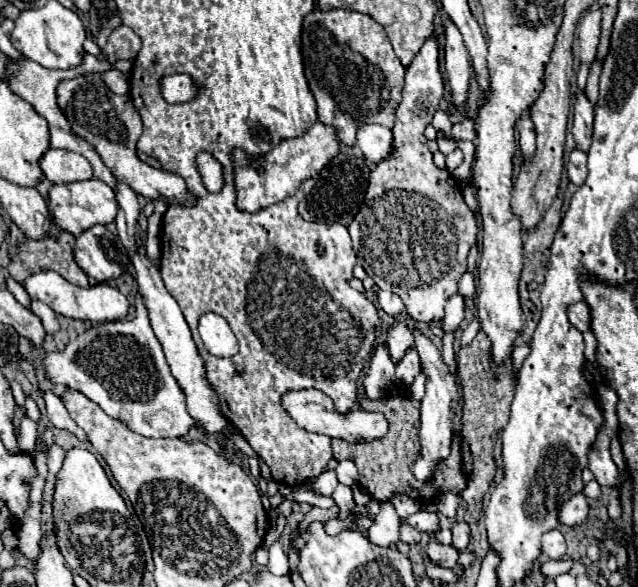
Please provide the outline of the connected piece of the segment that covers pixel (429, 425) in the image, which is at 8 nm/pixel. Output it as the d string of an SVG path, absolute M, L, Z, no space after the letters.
M419 330L415 332L415 348L421 356L421 364L423 370L427 372L429 380L427 380L427 392L425 398L421 400L421 428L419 428L419 442L421 442L421 458L415 460L413 464L413 474L417 480L429 484L431 478L435 476L435 468L439 466L439 462L449 458L451 452L451 438L453 438L453 418L455 418L455 406L457 406L457 382L455 376L447 370L439 350L433 346L433 342L421 334Z

